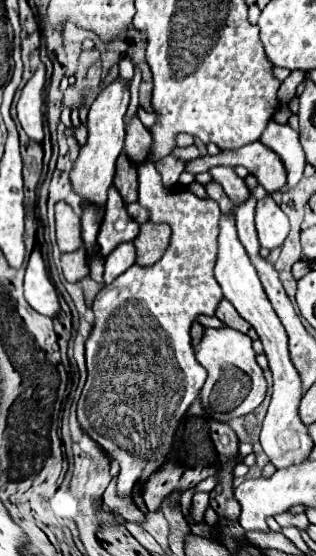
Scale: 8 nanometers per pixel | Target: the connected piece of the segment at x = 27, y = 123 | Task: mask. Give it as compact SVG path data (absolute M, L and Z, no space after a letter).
M42 63L32 79L24 85L22 95L18 99L18 119L22 129L32 141L42 141L44 139L44 115L42 115L42 105L44 105L44 77L46 77L46 65Z

